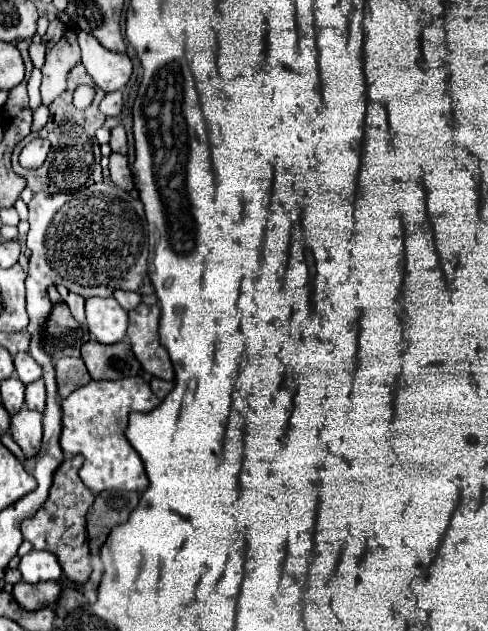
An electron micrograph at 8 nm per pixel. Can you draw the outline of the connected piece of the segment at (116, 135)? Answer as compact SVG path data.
M119 125L119 127L115 127L115 129L111 131L111 141L109 141L109 145L111 145L111 149L113 149L115 153L127 155L129 145L127 145L127 135L125 135L123 125Z

